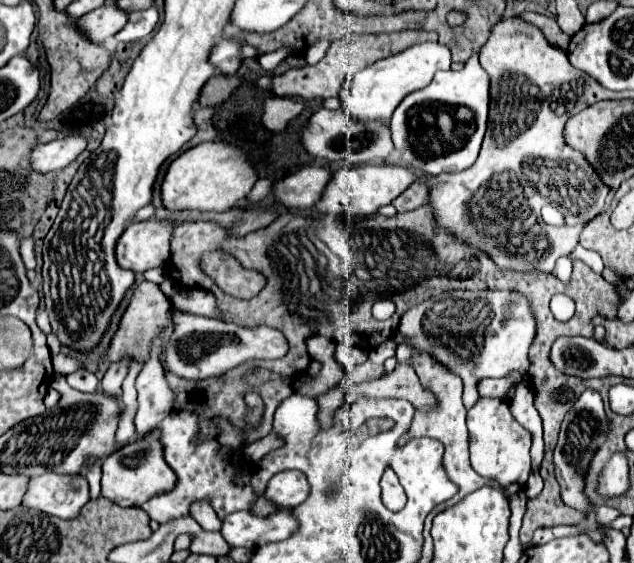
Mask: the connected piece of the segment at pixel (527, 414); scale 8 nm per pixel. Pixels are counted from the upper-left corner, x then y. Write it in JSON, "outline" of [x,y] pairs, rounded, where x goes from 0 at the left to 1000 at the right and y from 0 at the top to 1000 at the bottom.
{"outline":[[[817,680],[811,705],[804,709],[804,730],[811,744],[836,766],[839,773],[839,837],[845,840],[855,812],[858,812],[858,787],[855,787],[855,744],[842,723],[842,705],[833,680]]]}

